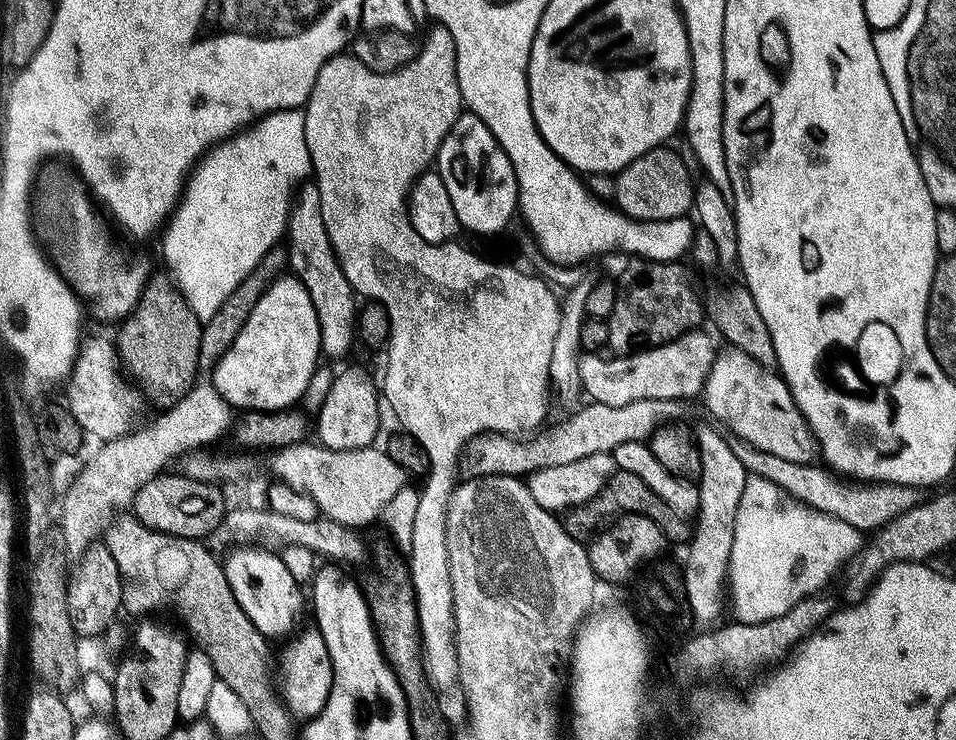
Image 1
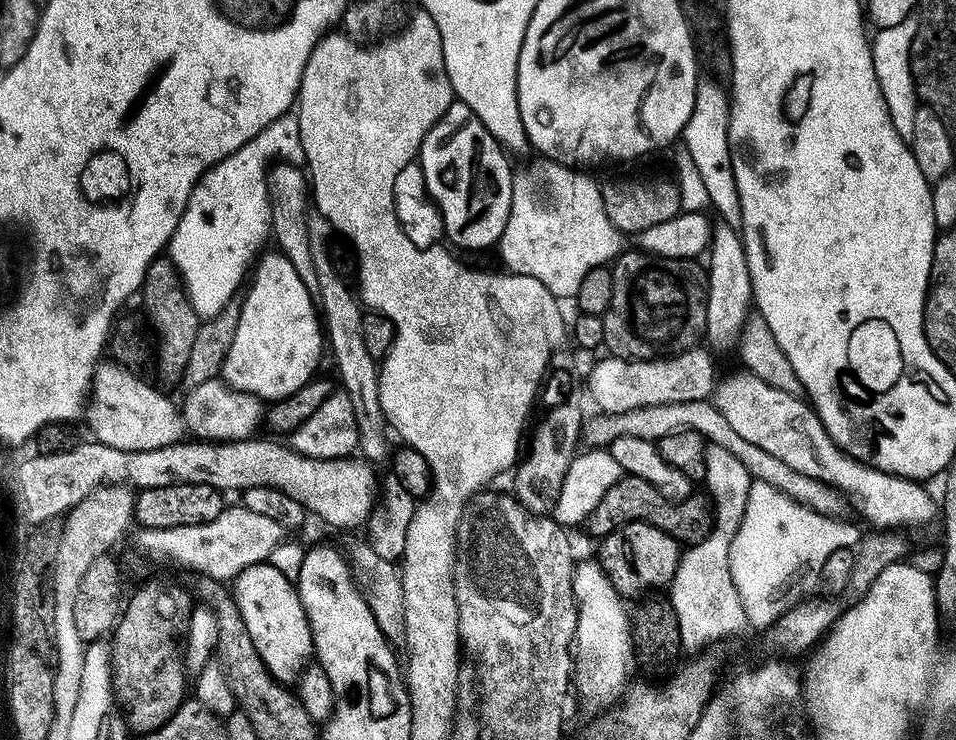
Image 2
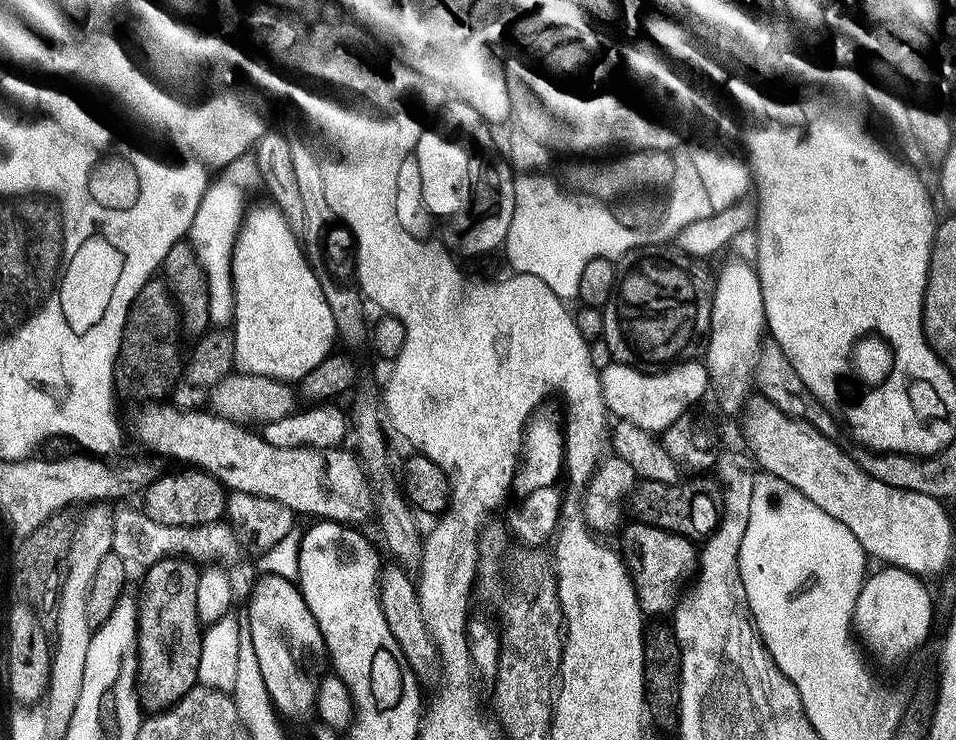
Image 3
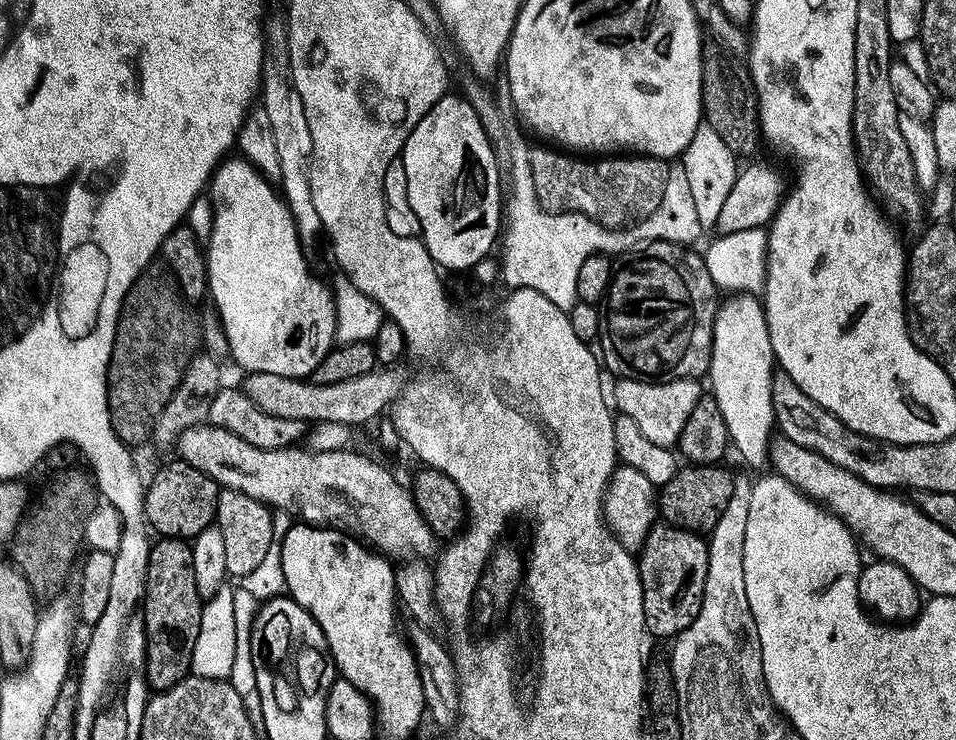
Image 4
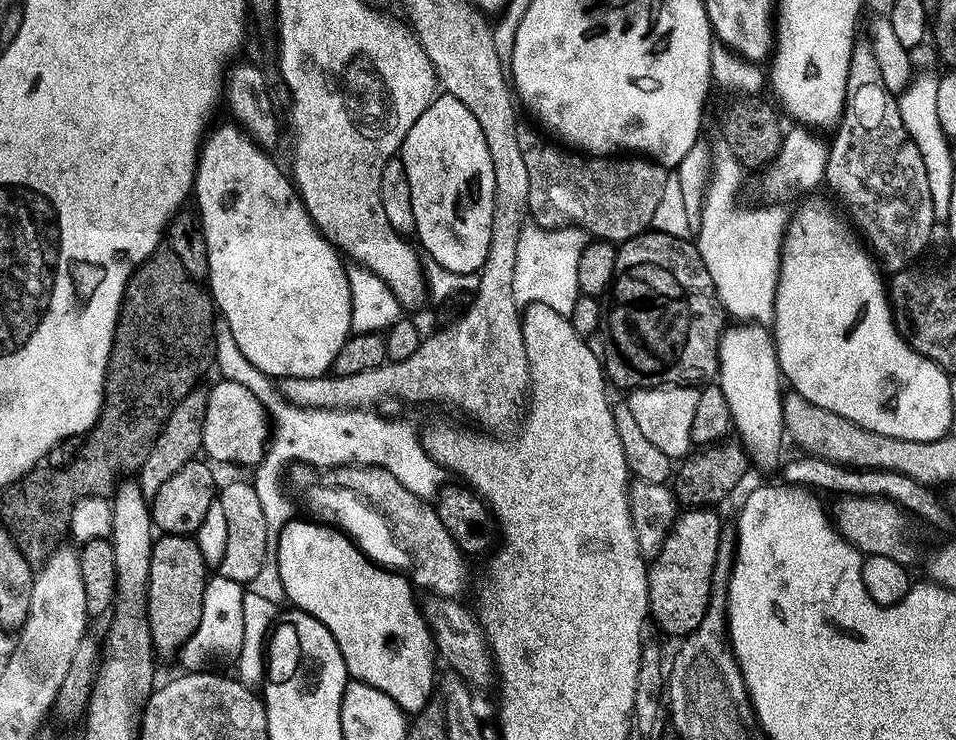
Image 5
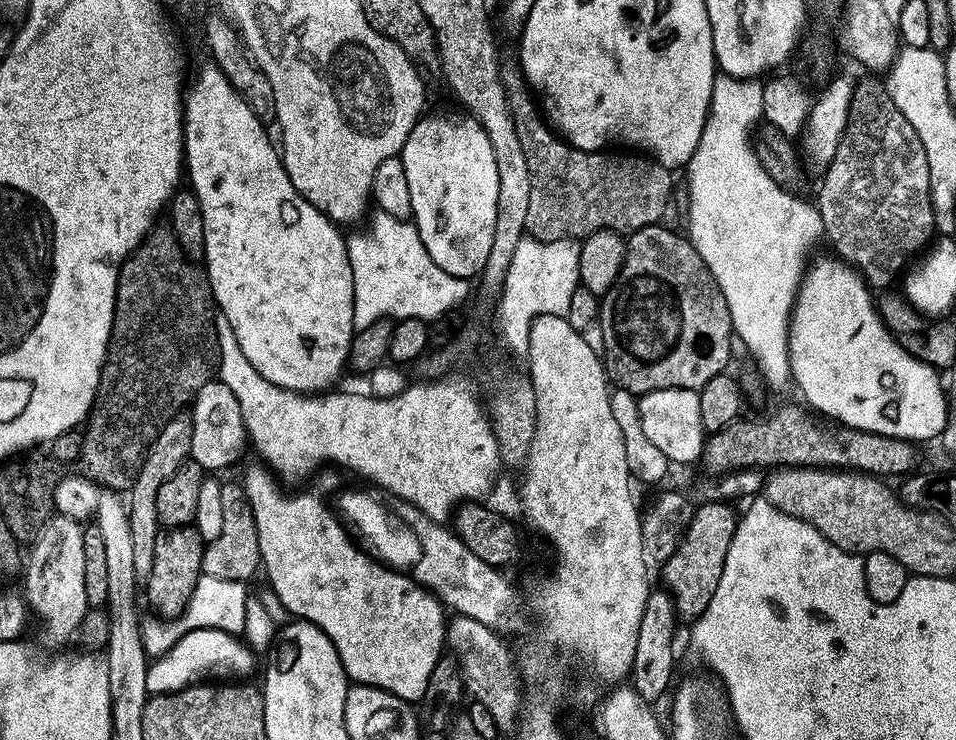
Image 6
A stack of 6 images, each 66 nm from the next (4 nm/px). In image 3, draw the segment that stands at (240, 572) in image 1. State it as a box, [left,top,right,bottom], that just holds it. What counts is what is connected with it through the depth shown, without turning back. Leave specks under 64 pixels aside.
[246,575,326,721]

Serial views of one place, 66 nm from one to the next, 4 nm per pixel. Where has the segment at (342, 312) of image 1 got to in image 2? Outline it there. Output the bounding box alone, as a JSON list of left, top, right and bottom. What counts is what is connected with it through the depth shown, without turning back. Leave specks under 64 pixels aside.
[267,162,319,290]

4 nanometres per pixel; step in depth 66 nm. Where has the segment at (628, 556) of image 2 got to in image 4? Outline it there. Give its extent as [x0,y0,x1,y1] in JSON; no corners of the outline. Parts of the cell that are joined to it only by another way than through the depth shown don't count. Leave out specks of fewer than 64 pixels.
[638,522,708,638]

